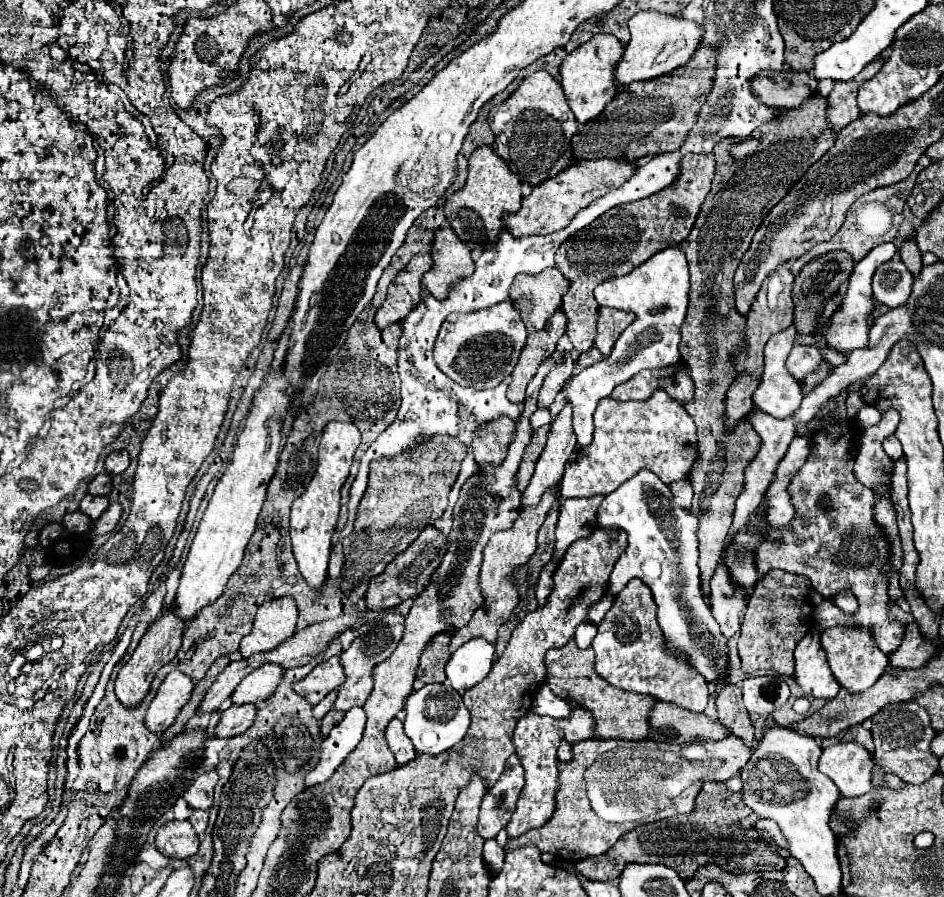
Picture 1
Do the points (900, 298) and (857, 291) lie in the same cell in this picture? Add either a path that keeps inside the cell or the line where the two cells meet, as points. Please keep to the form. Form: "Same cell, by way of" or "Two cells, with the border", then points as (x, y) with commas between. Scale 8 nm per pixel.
Two cells, with the border (877, 303), (873, 295), (871, 285), (873, 275), (875, 274), (876, 268), (880, 266), (880, 264), (888, 262), (888, 260), (895, 259)

